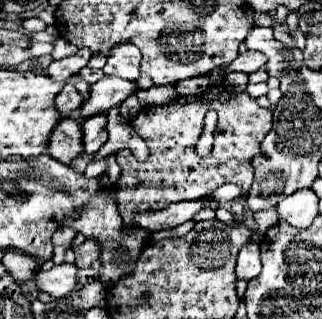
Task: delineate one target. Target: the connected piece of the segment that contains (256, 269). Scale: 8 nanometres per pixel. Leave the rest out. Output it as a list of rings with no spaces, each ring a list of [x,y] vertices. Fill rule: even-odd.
[[[248,242],[240,254],[238,254],[238,262],[236,262],[236,276],[240,280],[254,280],[260,274],[260,246],[258,242]]]

